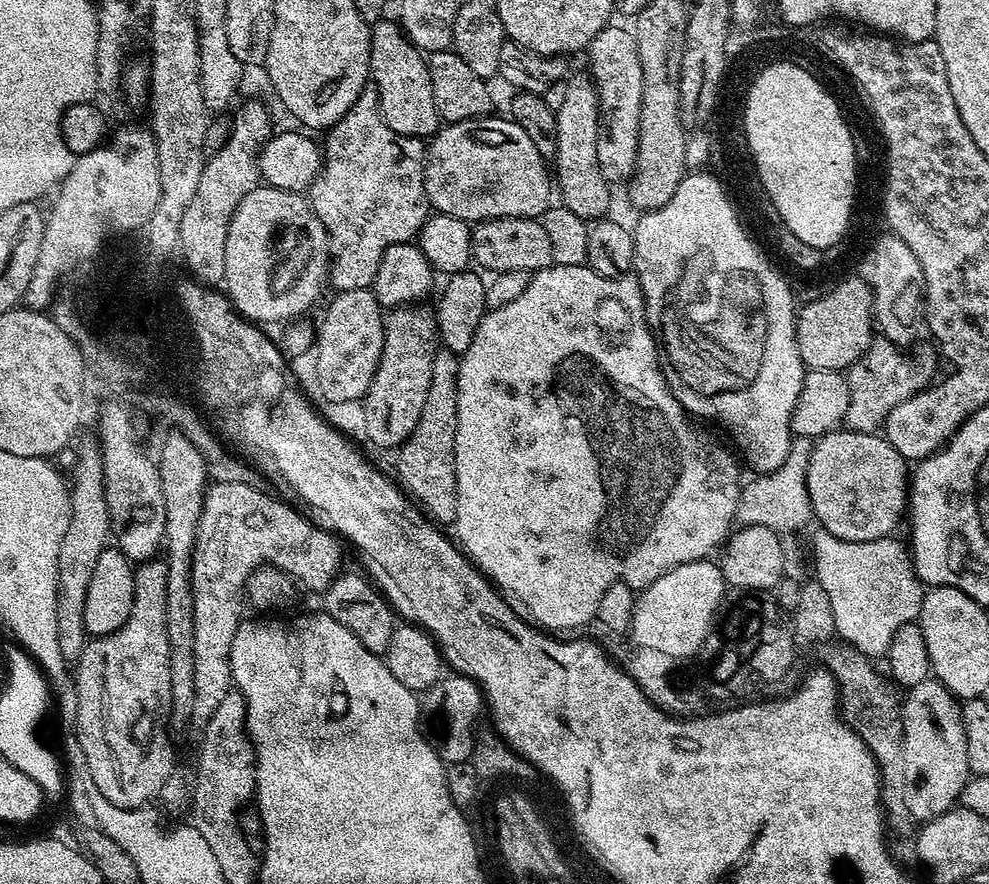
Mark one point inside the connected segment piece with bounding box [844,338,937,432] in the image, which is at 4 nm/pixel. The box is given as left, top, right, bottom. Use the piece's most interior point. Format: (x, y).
(892, 377)

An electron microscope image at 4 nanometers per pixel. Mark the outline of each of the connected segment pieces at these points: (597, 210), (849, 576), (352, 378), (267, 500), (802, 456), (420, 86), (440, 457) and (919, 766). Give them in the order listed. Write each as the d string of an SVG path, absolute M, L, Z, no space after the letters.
M569 75L566 80L566 94L562 97L562 106L556 109L556 121L558 122L558 150L554 157L554 184L558 189L558 196L562 199L563 207L574 210L578 218L595 222L609 215L608 207L612 204L612 192L610 182L602 174L602 166L598 166L598 134L600 133L600 99L596 84L591 75Z
M817 529L816 532L812 540L812 558L816 572L814 578L829 595L837 637L869 658L885 655L897 630L919 619L924 601L926 588L917 578L907 545L892 536L874 542L846 542L824 529Z
M371 288L336 292L333 297L320 320L320 328L318 324L314 332L316 384L332 404L348 404L351 400L360 402L370 390L374 370L378 370L386 312Z
M212 482L209 483L204 493L202 518L198 522L198 534L196 535L194 550L192 551L192 589L194 590L194 714L192 715L192 724L196 726L208 724L214 714L214 710L218 710L218 705L221 704L222 698L226 698L226 694L233 691L230 646L234 646L234 634L238 634L238 626L246 616L246 613L244 613L244 608L246 609L246 589L248 580L251 578L253 572L268 565L292 577L301 589L309 588L310 591L316 592L316 594L322 594L331 586L333 578L338 575L342 568L342 565L340 565L341 541L327 527L324 527L324 529L319 528L316 524L311 524L302 513L295 512L292 509L295 507L291 503L285 502L272 494L267 496L265 492L259 488L251 488L248 485L239 484L238 482L222 482L221 484Z
M797 436L790 446L790 454L786 454L786 462L778 466L775 472L757 475L740 489L735 523L741 528L748 526L766 526L781 534L796 532L809 523L814 517L810 506L810 494L806 490L806 466L810 462L813 441L806 436Z
M381 18L371 25L370 73L380 99L380 117L392 132L402 136L431 138L436 135L442 121L434 106L434 86L430 86L427 59L408 40L407 34L395 19Z
M447 350L437 351L434 358L434 374L430 378L430 391L426 393L426 402L422 414L418 414L418 426L400 445L396 456L396 472L400 475L398 484L401 489L422 509L425 517L431 518L437 525L451 525L458 510L458 482L456 481L456 459L454 458L454 438L458 426L458 382L456 375L460 369L460 356Z
M929 678L907 689L902 711L904 796L913 821L927 822L957 807L962 790L970 779L962 704L939 680Z

